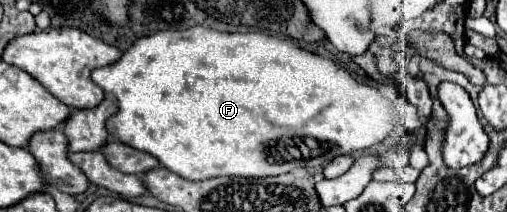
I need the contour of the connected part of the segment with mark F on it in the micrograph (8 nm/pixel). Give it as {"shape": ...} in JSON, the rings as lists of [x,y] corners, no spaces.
{"shape":[[[204,26],[158,30],[134,40],[118,62],[92,70],[90,78],[118,102],[118,112],[106,120],[106,130],[122,144],[152,154],[160,166],[188,180],[214,176],[264,178],[302,166],[322,166],[340,154],[366,150],[402,126],[394,104],[376,88],[358,84],[328,58],[262,32],[228,34]]]}

